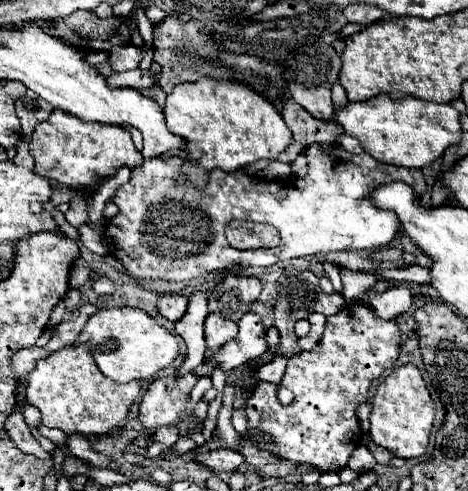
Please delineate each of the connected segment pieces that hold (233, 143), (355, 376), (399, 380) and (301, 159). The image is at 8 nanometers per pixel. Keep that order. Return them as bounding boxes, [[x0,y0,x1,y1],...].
[[165,78,291,188],[245,302,401,472],[371,364,435,458],[291,153,308,178]]

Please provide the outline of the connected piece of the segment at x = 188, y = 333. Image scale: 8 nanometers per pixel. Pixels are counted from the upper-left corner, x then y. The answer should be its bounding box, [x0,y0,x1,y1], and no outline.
[175,292,209,372]

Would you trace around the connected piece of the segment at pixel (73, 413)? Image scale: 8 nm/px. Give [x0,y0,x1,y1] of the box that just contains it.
[27,344,139,438]

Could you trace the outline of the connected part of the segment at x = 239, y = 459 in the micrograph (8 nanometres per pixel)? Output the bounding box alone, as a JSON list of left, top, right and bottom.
[197,448,245,472]

